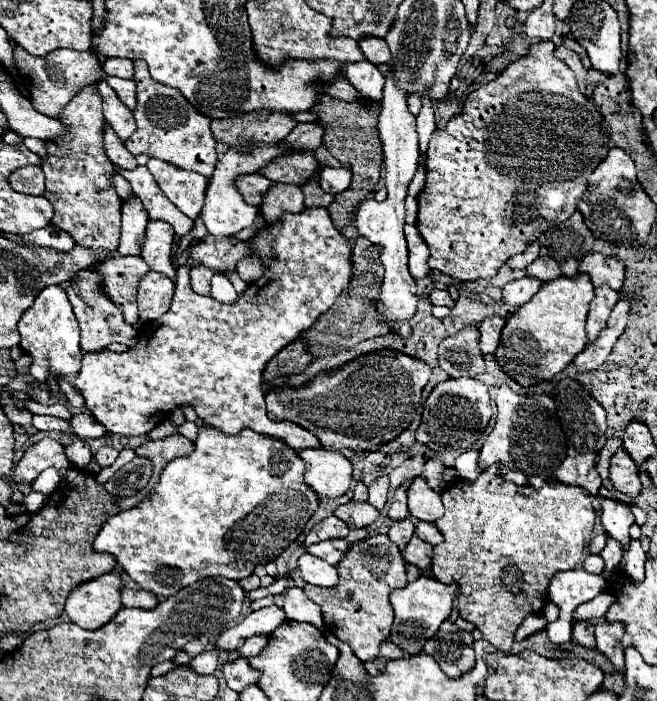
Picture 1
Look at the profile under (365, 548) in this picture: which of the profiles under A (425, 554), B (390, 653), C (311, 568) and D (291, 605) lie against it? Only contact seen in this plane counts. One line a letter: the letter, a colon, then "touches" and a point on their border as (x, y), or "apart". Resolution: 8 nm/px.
A: touches (403, 557)
B: touches (379, 647)
C: touches (327, 587)
D: touches (317, 605)

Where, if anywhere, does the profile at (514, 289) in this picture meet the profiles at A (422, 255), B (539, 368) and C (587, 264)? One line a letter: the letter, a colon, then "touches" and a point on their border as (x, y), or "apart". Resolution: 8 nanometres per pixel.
A: apart
B: touches (532, 297)
C: apart

